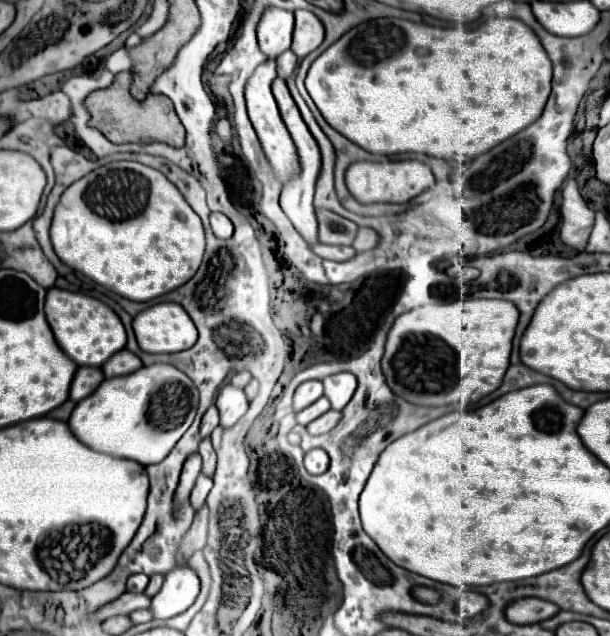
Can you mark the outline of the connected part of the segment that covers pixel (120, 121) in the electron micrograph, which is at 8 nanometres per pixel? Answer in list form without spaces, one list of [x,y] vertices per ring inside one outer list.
[[[131,73],[115,75],[115,83],[107,89],[99,89],[87,97],[85,105],[91,113],[91,125],[101,129],[103,135],[113,143],[165,143],[171,147],[185,145],[185,127],[181,125],[173,103],[165,95],[149,95],[145,101],[137,101],[129,95],[133,83]]]

